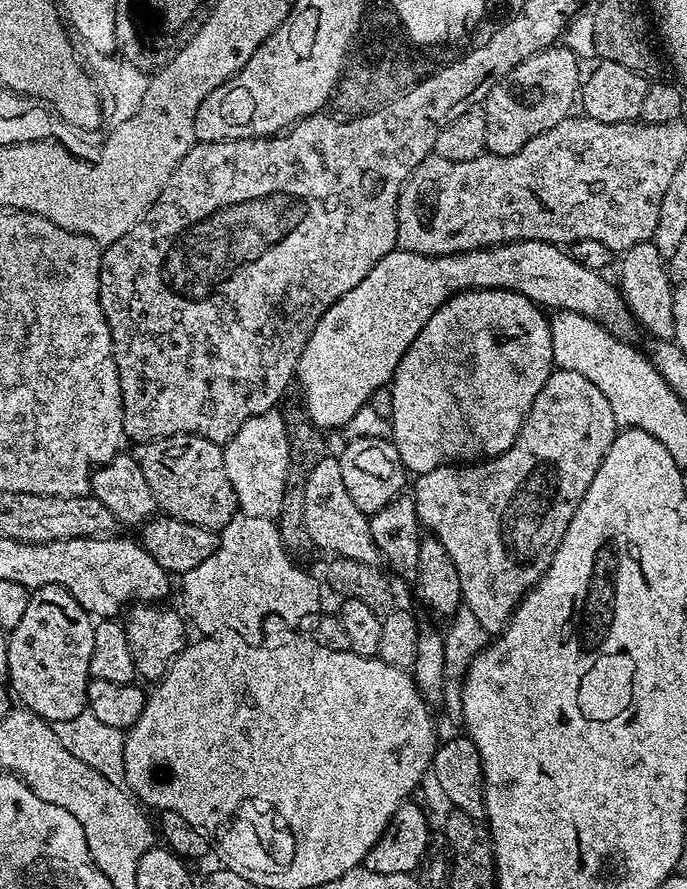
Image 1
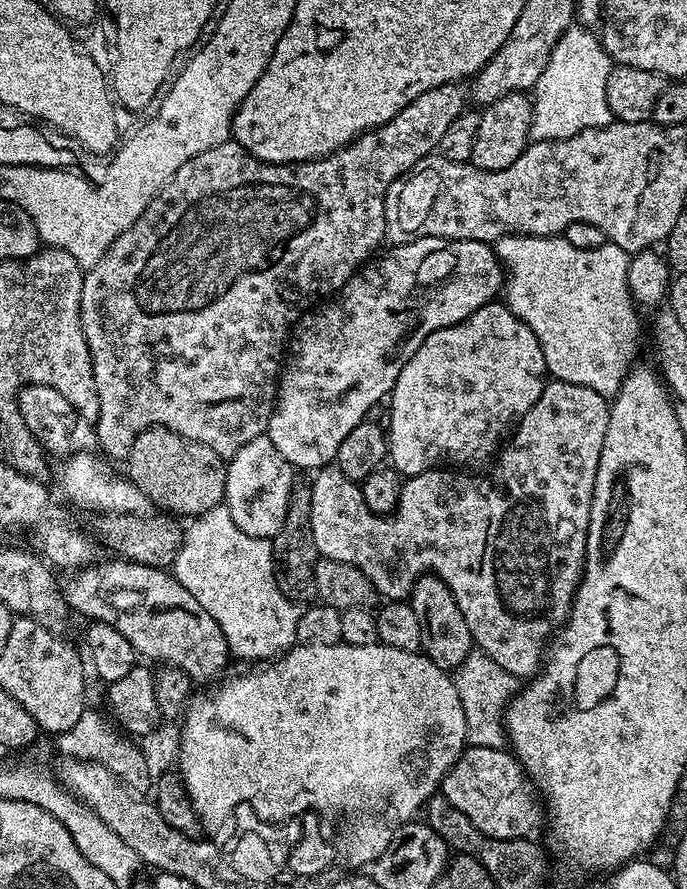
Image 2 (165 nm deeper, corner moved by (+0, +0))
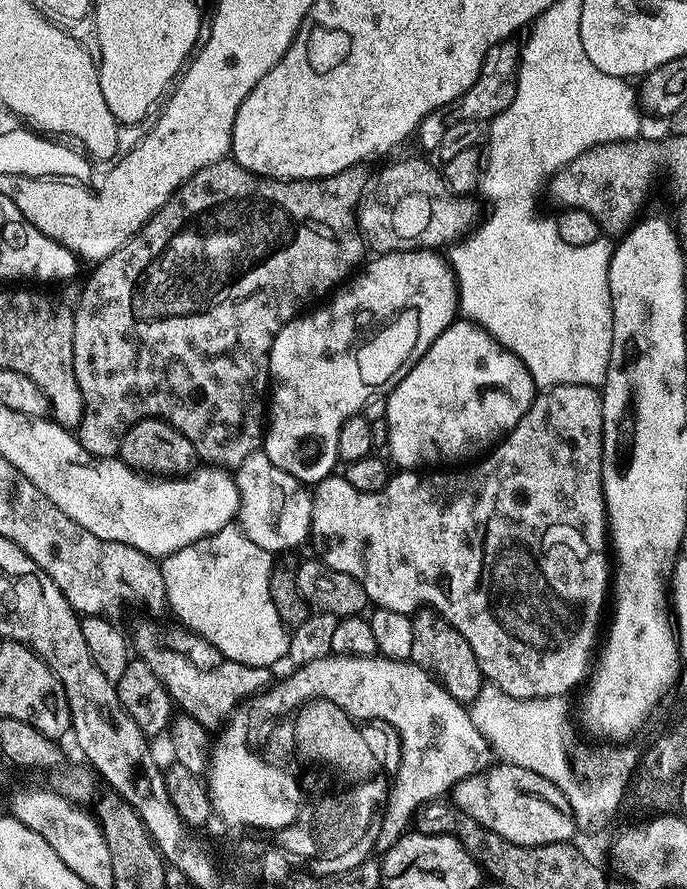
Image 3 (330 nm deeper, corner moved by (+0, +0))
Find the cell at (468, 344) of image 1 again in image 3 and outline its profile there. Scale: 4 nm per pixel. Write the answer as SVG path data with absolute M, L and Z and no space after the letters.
M463 318L457 319L445 332L438 334L438 338L434 338L434 342L428 347L426 354L422 354L422 358L412 367L410 374L406 374L406 378L402 378L402 382L398 382L396 387L387 393L388 448L392 451L392 456L390 455L391 463L393 465L400 464L396 466L404 470L424 470L429 466L452 466L455 465L452 464L455 460L464 460L460 462L471 461L473 458L487 453L489 449L499 444L511 432L514 426L518 426L518 422L524 417L526 410L531 406L537 395L538 389L536 384L530 378L530 374L524 364L510 349L501 346L486 329L480 328L472 321Z

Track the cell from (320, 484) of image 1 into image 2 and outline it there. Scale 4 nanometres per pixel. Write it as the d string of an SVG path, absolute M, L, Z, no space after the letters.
M549 379L544 385L538 402L534 402L534 406L530 406L528 413L516 425L514 435L503 445L502 451L495 461L495 463L497 462L496 469L489 476L463 476L460 473L463 471L445 470L443 467L431 468L429 472L409 476L403 481L400 489L400 501L396 511L390 516L376 516L372 513L362 498L360 484L342 474L342 470L338 467L323 467L313 475L316 477L311 477L310 480L312 486L310 530L317 553L323 559L346 562L350 566L362 570L362 574L366 574L366 578L370 578L377 597L388 602L400 602L408 598L420 576L431 574L440 577L441 582L452 591L454 602L457 603L457 608L461 611L466 626L469 627L473 645L479 651L485 652L506 674L517 678L531 678L541 671L542 661L545 659L550 641L567 622L568 616L572 612L572 599L576 597L576 588L584 574L590 506L594 494L594 482L598 474L598 462L602 458L602 442L606 442L609 407L609 401L605 397L598 395L586 386Z

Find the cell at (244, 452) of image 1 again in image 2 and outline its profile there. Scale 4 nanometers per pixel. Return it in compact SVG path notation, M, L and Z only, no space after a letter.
M265 434L246 442L242 450L238 450L227 461L228 481L224 491L224 504L230 510L230 518L242 530L251 536L267 540L282 530L282 522L286 522L288 495L294 483L294 469L286 463L278 450Z

